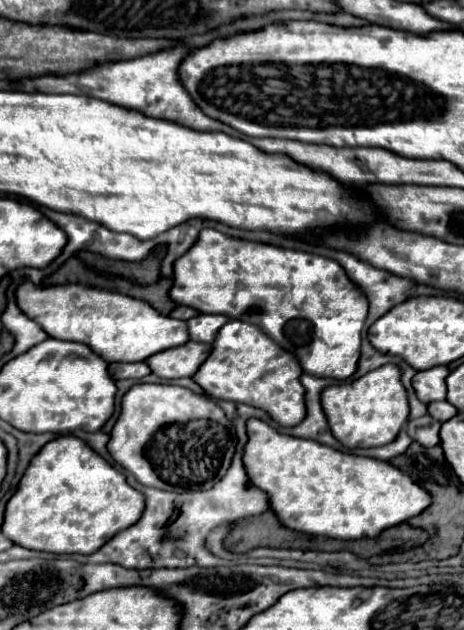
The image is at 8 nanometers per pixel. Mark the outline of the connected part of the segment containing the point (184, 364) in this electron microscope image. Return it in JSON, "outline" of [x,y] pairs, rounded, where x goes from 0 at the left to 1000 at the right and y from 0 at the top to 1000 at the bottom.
{"outline":[[[403,541],[403,548],[334,560],[334,567],[317,570],[317,579],[325,579],[325,589],[351,602],[416,598],[425,586],[438,579],[438,573],[450,567],[455,554],[455,548]]]}

